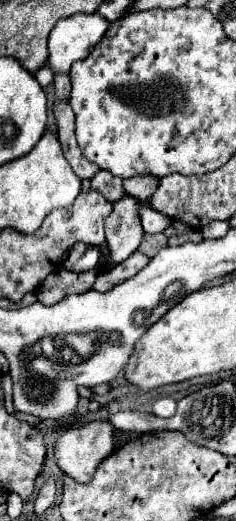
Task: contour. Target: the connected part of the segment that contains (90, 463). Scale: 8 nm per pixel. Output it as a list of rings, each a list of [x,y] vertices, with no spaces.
[[[90,422],[64,432],[54,448],[54,458],[64,474],[76,482],[90,482],[98,464],[114,450],[114,428],[110,422]]]

